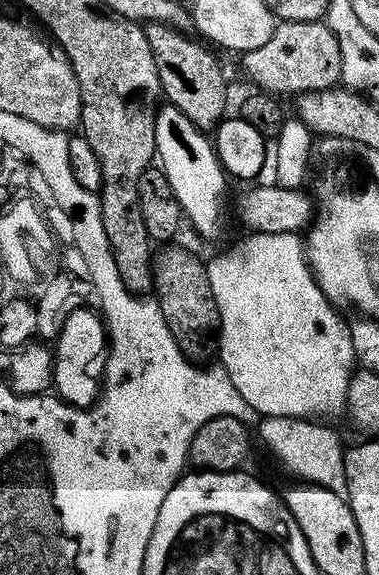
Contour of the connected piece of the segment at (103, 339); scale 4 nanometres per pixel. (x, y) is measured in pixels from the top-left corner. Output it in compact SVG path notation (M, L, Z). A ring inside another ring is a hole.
M80 306L72 310L62 324L56 366L54 366L54 384L56 397L64 404L78 404L78 408L96 410L105 398L106 386L109 386L110 359L114 354L114 333L106 308Z

